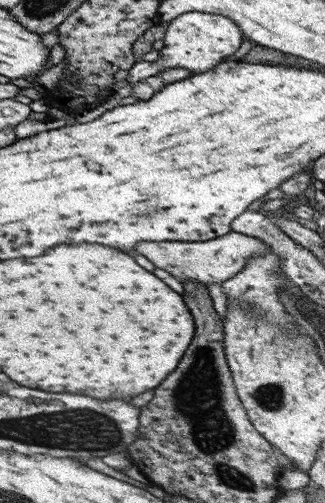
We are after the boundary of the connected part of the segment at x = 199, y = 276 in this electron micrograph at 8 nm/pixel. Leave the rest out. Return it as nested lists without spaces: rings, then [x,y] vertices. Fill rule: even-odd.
[[[234,231],[216,239],[205,240],[205,242],[186,243],[167,240],[167,242],[146,241],[138,244],[138,254],[148,258],[156,268],[168,272],[178,282],[187,281],[204,287],[208,287],[210,284],[221,285],[240,272],[249,258],[263,254],[265,250],[268,250],[268,246],[260,239]]]

